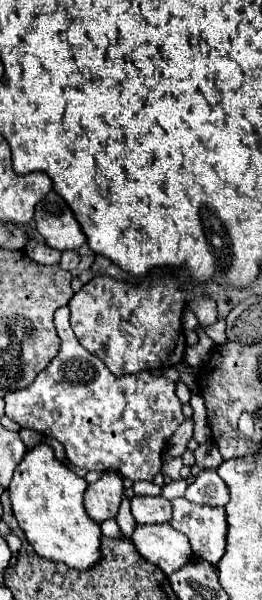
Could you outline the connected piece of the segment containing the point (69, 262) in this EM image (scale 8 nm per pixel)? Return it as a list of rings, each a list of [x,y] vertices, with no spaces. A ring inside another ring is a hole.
[[[66,251],[66,253],[62,253],[60,267],[62,267],[64,271],[74,271],[76,265],[78,265],[78,261],[80,261],[80,257],[78,257],[76,251]]]

